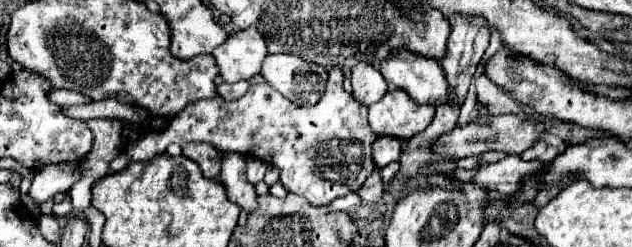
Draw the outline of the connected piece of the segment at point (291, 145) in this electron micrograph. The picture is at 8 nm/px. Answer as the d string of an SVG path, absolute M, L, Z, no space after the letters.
M334 68L328 70L328 82L326 82L326 92L320 98L318 104L314 106L296 106L294 102L288 102L278 90L272 90L268 84L254 84L248 88L244 98L226 102L220 96L210 98L210 100L200 100L188 104L184 110L180 110L170 124L164 130L144 130L144 134L124 148L112 162L110 170L120 172L128 166L128 162L134 160L152 160L158 154L166 152L166 146L176 142L176 144L186 144L186 142L208 142L216 146L222 152L238 152L244 156L256 156L264 160L266 164L272 164L280 170L280 182L288 192L294 192L302 198L306 198L312 206L326 206L334 198L346 196L348 192L356 192L368 174L374 170L372 162L372 142L376 140L376 134L368 126L368 108L360 102L354 100L352 94L344 92L342 88L342 70Z

